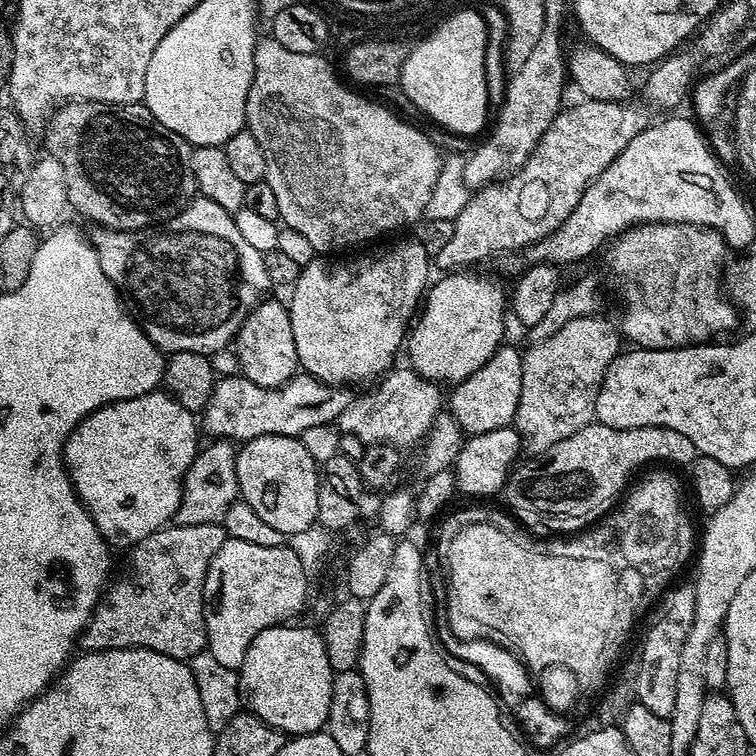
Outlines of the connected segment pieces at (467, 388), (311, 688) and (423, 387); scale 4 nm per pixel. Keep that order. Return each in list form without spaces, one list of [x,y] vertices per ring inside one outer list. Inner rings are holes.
[[[500,346],[484,365],[470,374],[451,390],[452,397],[447,397],[446,404],[450,414],[456,419],[461,433],[468,436],[481,436],[492,430],[509,427],[515,421],[518,410],[518,398],[522,394],[522,359],[521,349]]]
[[[292,626],[267,628],[258,634],[258,638],[254,638],[254,642],[250,642],[250,650],[246,650],[246,658],[238,670],[239,685],[253,716],[266,721],[281,734],[289,737],[305,736],[308,732],[319,732],[327,725],[334,673],[326,658],[324,639],[320,637],[319,631],[288,627]]]
[[[397,367],[379,381],[373,392],[353,399],[338,417],[338,427],[345,437],[361,440],[361,445],[394,444],[407,449],[407,444],[419,445],[432,430],[432,424],[442,412],[442,396],[433,381],[419,376],[411,367]]]

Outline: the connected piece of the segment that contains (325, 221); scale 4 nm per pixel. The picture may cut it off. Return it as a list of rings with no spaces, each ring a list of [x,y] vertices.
[[[275,38],[269,40],[261,39],[256,45],[255,66],[256,73],[252,76],[252,89],[248,91],[248,102],[246,104],[246,124],[258,138],[262,150],[266,154],[266,166],[268,167],[268,185],[278,194],[278,210],[280,220],[289,228],[298,230],[310,241],[310,246],[318,254],[340,254],[343,248],[356,248],[367,240],[376,240],[403,224],[412,224],[416,219],[419,221],[424,216],[424,207],[430,202],[430,194],[434,190],[434,182],[438,182],[438,174],[442,163],[442,155],[432,145],[432,140],[424,132],[419,132],[412,124],[399,120],[388,108],[367,100],[355,92],[355,87],[347,88],[342,81],[336,77],[336,72],[323,60],[323,55],[314,52],[295,52],[282,45]]]

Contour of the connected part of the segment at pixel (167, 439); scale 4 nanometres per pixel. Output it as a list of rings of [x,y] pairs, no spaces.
[[[153,390],[129,400],[115,400],[91,412],[68,435],[64,443],[64,466],[72,477],[77,496],[105,541],[134,545],[175,517],[184,493],[184,476],[198,451],[196,428],[198,432],[198,420],[193,412],[186,410],[167,391]]]

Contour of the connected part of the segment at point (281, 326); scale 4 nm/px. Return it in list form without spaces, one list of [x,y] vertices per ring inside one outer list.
[[[271,298],[261,300],[236,331],[234,351],[240,363],[239,375],[245,376],[250,382],[263,388],[281,388],[287,380],[297,375],[300,359],[294,346],[294,326],[288,317],[285,301],[271,300]]]

